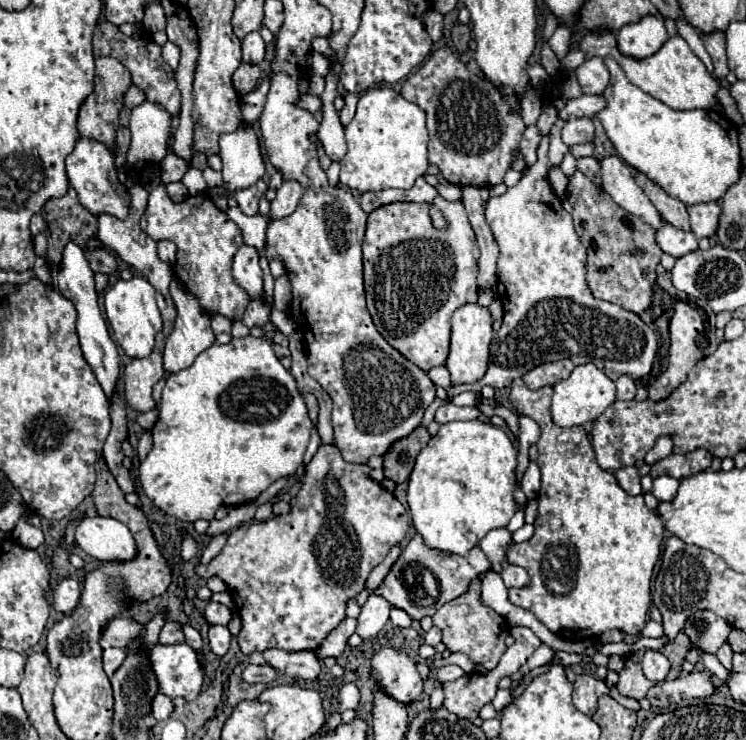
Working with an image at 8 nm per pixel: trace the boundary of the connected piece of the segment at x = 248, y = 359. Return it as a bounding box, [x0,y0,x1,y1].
[139,338,311,522]

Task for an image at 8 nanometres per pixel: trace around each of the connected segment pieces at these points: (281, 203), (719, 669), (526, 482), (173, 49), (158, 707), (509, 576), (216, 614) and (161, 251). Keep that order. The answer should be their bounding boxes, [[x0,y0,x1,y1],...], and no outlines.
[[269,180,303,218],[703,654,729,682],[521,462,541,500],[163,42,181,68],[151,692,173,720],[501,564,529,588],[205,600,233,626],[157,240,177,264]]

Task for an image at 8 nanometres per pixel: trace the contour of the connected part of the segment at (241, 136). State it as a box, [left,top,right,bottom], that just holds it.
[209,122,265,194]

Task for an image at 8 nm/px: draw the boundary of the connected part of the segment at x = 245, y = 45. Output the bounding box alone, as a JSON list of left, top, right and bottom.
[241,32,265,64]

